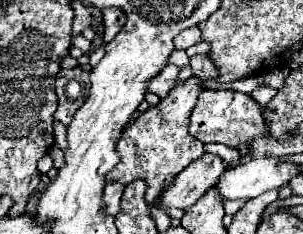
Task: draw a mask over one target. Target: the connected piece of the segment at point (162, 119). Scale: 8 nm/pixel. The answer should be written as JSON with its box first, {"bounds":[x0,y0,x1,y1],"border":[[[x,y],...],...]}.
{"bounds":[106,78,204,204],"border":[[[190,78],[184,84],[176,84],[172,92],[160,100],[158,106],[148,108],[144,114],[134,118],[122,132],[122,138],[118,140],[118,152],[122,156],[122,162],[109,172],[106,182],[120,182],[125,186],[134,180],[144,179],[148,182],[148,192],[146,198],[152,204],[160,188],[164,186],[164,180],[176,172],[182,172],[192,160],[200,158],[204,154],[202,142],[192,138],[188,134],[188,118],[192,108],[196,106],[198,94],[204,90],[198,82],[198,78]]]}

